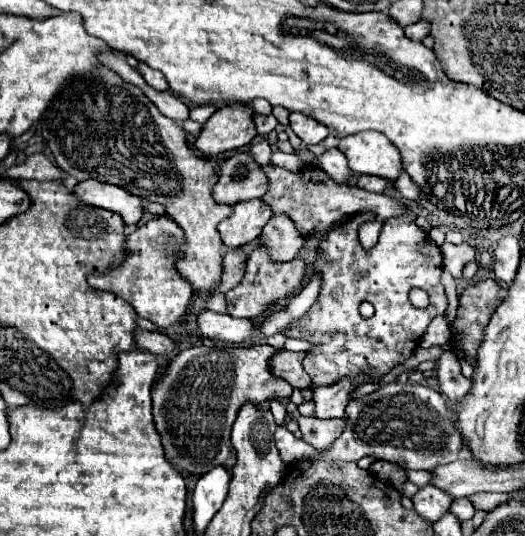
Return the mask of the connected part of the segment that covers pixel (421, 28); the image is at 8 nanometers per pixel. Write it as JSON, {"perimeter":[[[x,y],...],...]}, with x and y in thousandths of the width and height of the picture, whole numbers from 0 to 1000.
{"perimeter":[[[798,37],[798,41],[790,41],[790,45],[771,52],[771,63],[783,75],[806,75],[810,67],[817,67],[817,60],[821,60],[821,49],[813,45],[813,37]]]}

